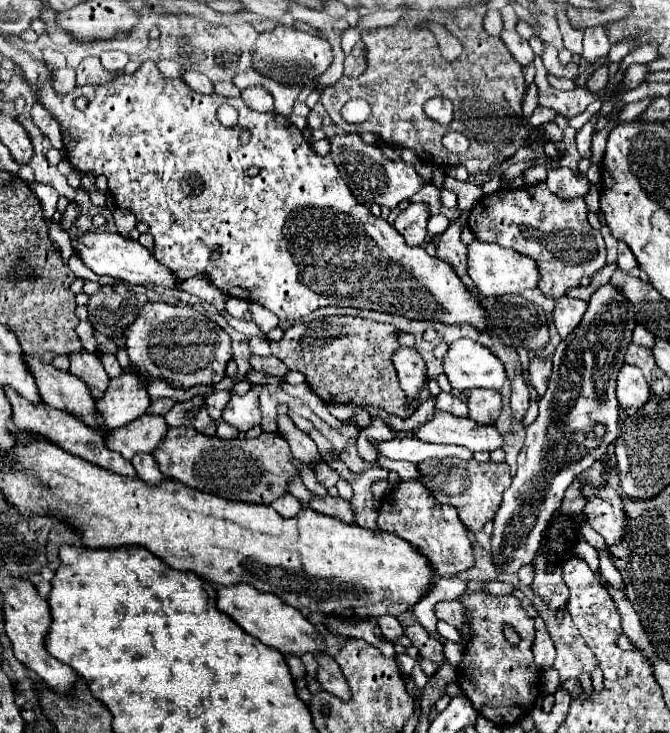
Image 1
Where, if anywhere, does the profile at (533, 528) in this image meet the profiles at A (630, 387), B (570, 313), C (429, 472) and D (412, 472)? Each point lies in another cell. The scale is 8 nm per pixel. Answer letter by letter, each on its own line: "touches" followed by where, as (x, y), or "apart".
A: touches (616, 387)
B: touches (579, 322)
C: touches (502, 498)
D: apart

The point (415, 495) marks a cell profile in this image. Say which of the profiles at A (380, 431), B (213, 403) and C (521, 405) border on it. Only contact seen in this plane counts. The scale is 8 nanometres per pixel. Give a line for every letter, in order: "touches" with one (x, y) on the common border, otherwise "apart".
A: apart
B: apart
C: apart

